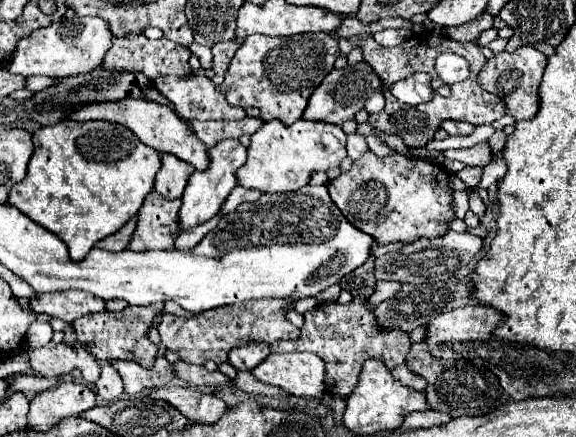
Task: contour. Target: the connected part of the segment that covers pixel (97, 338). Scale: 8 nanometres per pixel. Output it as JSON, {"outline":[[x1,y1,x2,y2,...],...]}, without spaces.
{"outline":[[156,302,147,306,129,305,120,313,94,313,94,315,84,315,82,319,76,319,74,331,80,343,90,343,90,351,102,359,102,361,112,361,112,359,134,359,142,367,152,367,156,359,158,347,152,345,146,339,146,331,156,315,160,315,164,308,163,302]]}

